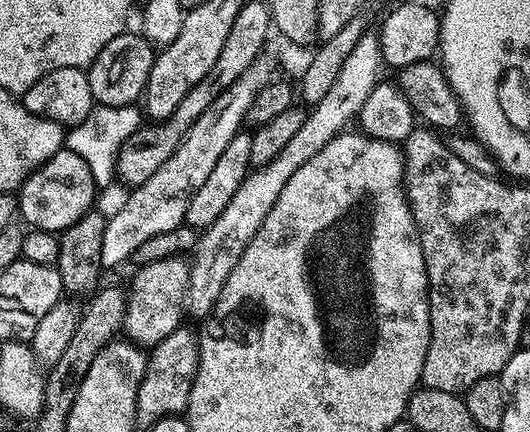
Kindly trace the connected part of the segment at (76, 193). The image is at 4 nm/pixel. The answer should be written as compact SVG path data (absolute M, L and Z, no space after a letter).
M63 146L43 166L39 166L19 189L19 216L29 228L44 232L62 233L67 231L79 218L86 216L94 207L93 199L99 187L92 178L87 162L71 149Z

